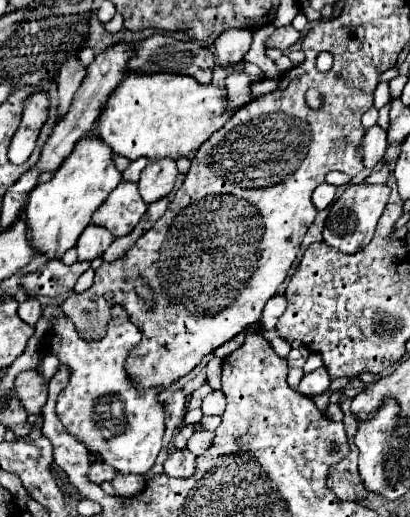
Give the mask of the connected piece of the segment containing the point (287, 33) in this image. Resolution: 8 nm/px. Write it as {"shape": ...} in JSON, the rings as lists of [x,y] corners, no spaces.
{"shape":[[[289,24],[289,26],[275,28],[275,32],[271,34],[271,38],[267,40],[267,46],[269,46],[269,48],[279,48],[279,50],[285,52],[285,50],[291,48],[299,38],[301,38],[301,32],[297,32],[297,30]]]}

